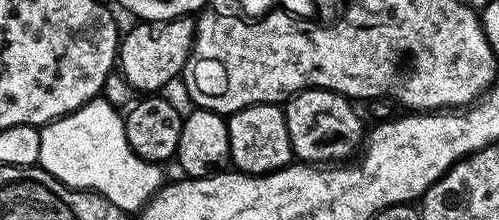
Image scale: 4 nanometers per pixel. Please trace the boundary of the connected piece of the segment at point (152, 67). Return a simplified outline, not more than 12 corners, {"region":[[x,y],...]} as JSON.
{"region":[[192,17],[138,21],[119,38],[130,91],[161,92],[193,54]]}

